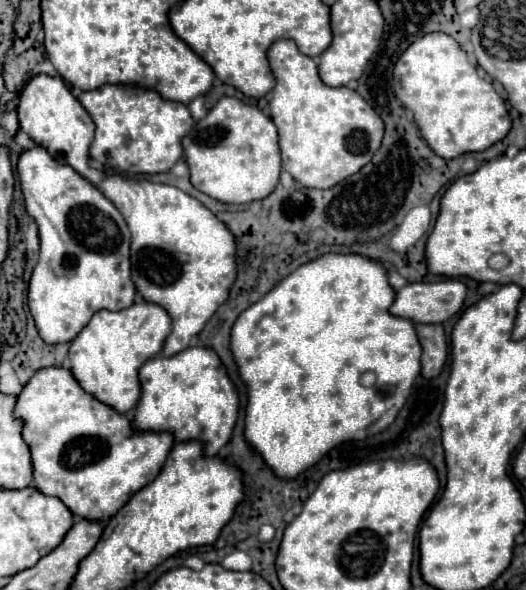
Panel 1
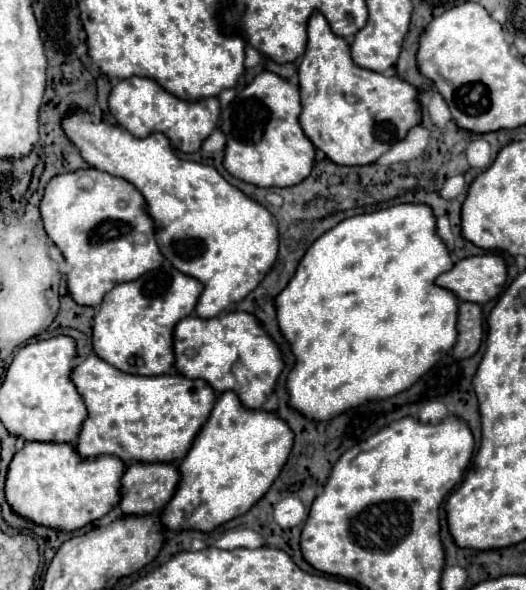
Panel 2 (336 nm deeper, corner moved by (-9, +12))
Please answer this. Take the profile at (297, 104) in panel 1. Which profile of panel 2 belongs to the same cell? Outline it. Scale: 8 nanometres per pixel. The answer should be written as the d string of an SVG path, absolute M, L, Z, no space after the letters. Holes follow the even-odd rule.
M314 12L308 22L308 44L306 52L298 64L298 88L300 88L300 126L306 138L314 144L314 148L322 150L326 158L340 166L362 166L376 162L384 152L388 152L396 142L400 142L408 130L420 124L420 106L416 100L416 88L396 76L384 76L372 70L364 70L356 66L350 58L348 42L336 36L326 18L320 12Z

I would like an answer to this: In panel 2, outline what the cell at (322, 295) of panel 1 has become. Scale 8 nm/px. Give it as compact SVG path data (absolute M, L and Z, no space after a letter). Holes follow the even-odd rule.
M398 204L390 206L384 210L376 210L370 214L360 214L360 216L350 216L342 220L338 226L330 228L326 234L322 234L304 254L300 260L296 274L288 282L288 286L276 296L274 306L276 306L276 320L280 326L282 336L290 344L290 350L296 358L294 368L290 370L286 378L286 390L288 390L288 406L298 410L302 416L314 422L326 422L342 412L368 404L368 402L378 402L384 398L392 398L404 390L408 390L418 378L422 378L456 342L456 308L458 308L458 298L444 288L434 286L436 276L452 268L450 254L446 250L446 244L436 236L436 218L432 210L424 204Z

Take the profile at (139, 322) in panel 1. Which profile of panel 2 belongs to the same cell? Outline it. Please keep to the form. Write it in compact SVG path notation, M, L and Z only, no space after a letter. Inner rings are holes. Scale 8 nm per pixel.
M162 266L158 270L152 270L134 282L116 284L114 290L110 290L104 296L104 300L98 308L98 314L94 316L94 326L92 326L94 352L98 354L98 358L102 358L110 366L114 366L126 374L160 376L160 374L170 372L172 364L174 364L172 330L182 318L188 318L194 312L200 292L202 292L202 284L196 278L176 272L172 266Z

